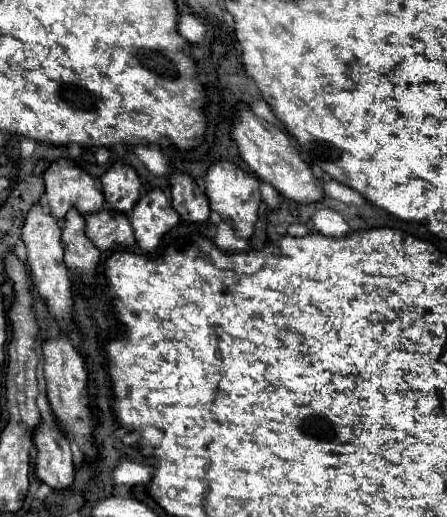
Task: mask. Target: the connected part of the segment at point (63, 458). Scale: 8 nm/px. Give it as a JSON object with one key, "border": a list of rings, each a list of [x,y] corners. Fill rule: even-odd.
{"border":[[[41,421],[41,425],[33,435],[33,441],[39,451],[35,459],[37,479],[55,491],[67,489],[73,483],[73,473],[75,473],[67,437],[61,435],[61,429],[57,427],[55,421],[51,425],[45,425]]]}

